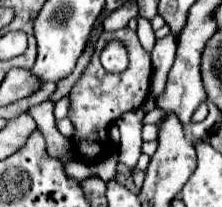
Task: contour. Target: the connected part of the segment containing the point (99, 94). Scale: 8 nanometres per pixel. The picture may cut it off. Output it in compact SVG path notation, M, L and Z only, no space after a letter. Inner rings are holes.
M121 28L117 32L103 32L101 34L101 38L95 46L95 54L93 54L93 60L91 60L89 68L83 72L83 76L79 78L79 82L73 86L73 90L69 94L69 98L71 98L69 120L75 126L73 140L77 140L77 144L73 144L71 152L79 160L101 160L103 158L103 154L107 150L107 144L109 144L109 126L115 124L115 120L119 120L121 114L125 114L129 110L137 110L137 108L143 106L143 102L147 100L147 94L149 94L151 74L153 74L151 56L139 44L139 38L133 30ZM111 40L123 42L127 52L129 52L129 68L121 74L107 72L105 68L101 68L101 62L99 62L101 50Z

